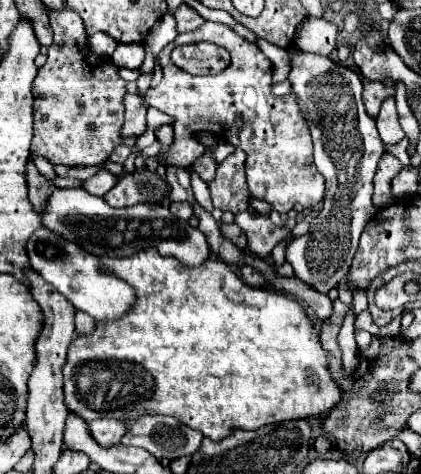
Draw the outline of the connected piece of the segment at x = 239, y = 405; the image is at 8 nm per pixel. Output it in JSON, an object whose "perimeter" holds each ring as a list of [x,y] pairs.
{"perimeter":[[[142,250],[136,256],[130,258],[102,258],[102,264],[110,270],[114,270],[120,278],[124,278],[128,284],[132,284],[136,288],[136,306],[130,314],[126,314],[124,318],[120,318],[120,322],[98,322],[96,330],[92,336],[82,336],[76,338],[68,350],[68,360],[64,364],[64,398],[66,398],[66,406],[70,412],[78,414],[80,418],[84,418],[86,422],[98,420],[98,418],[116,418],[116,420],[124,420],[124,422],[134,422],[136,416],[144,416],[144,414],[164,414],[164,416],[174,416],[178,418],[182,424],[200,430],[204,436],[208,436],[210,440],[222,440],[228,438],[232,434],[232,430],[256,430],[260,426],[266,424],[276,424],[276,422],[284,422],[284,420],[306,420],[306,418],[320,418],[326,412],[334,410],[340,406],[344,392],[338,386],[338,382],[334,382],[334,378],[330,376],[330,366],[328,366],[328,350],[322,348],[320,338],[318,338],[318,330],[312,326],[308,314],[304,312],[302,304],[296,302],[294,298],[282,294],[282,292],[274,292],[270,288],[260,288],[260,286],[248,286],[242,282],[242,278],[238,274],[234,274],[232,266],[224,264],[222,260],[206,260],[202,266],[196,268],[186,268],[184,264],[180,264],[176,258],[162,258],[160,254],[156,254],[156,250]]]}

